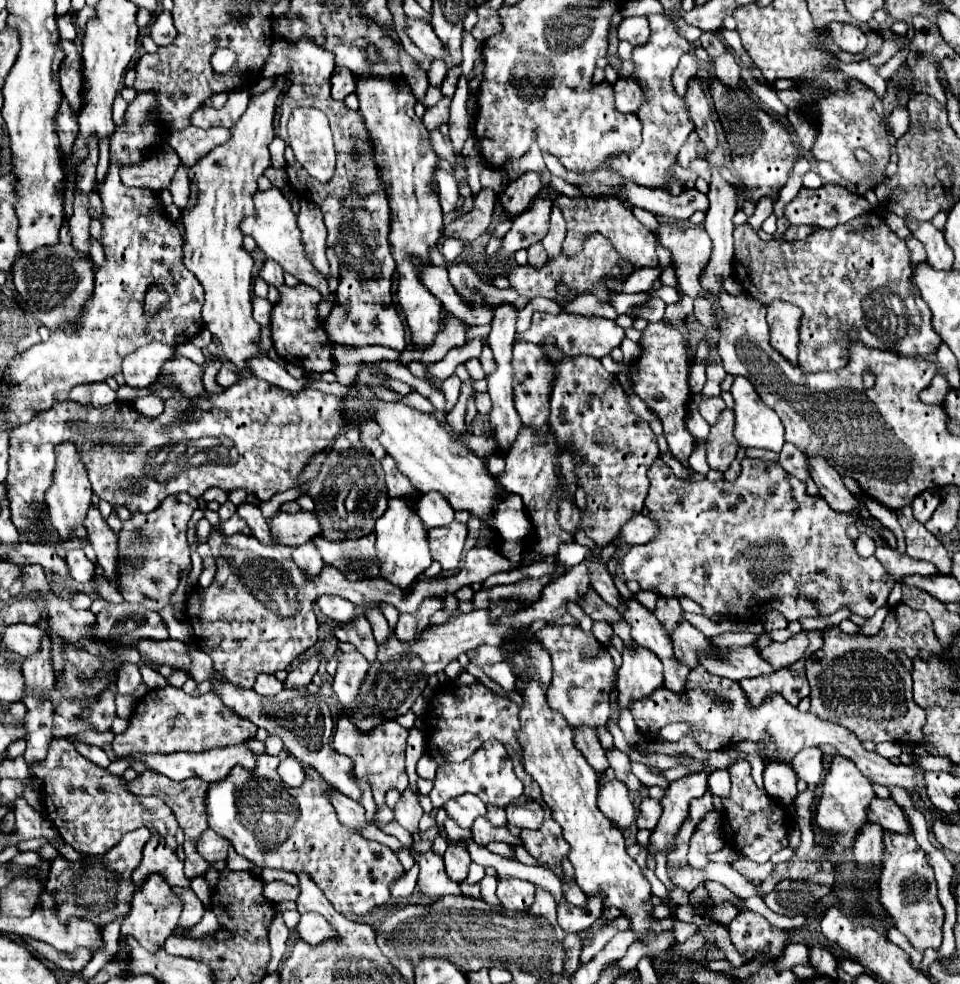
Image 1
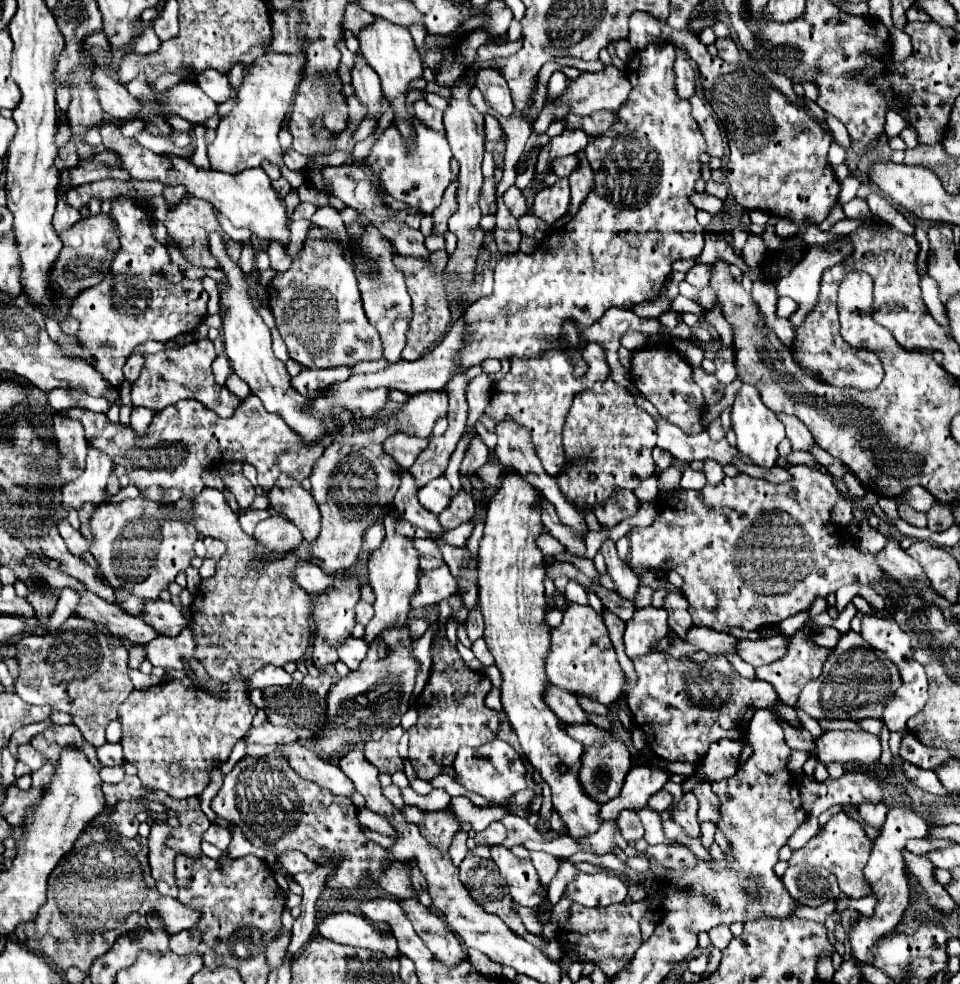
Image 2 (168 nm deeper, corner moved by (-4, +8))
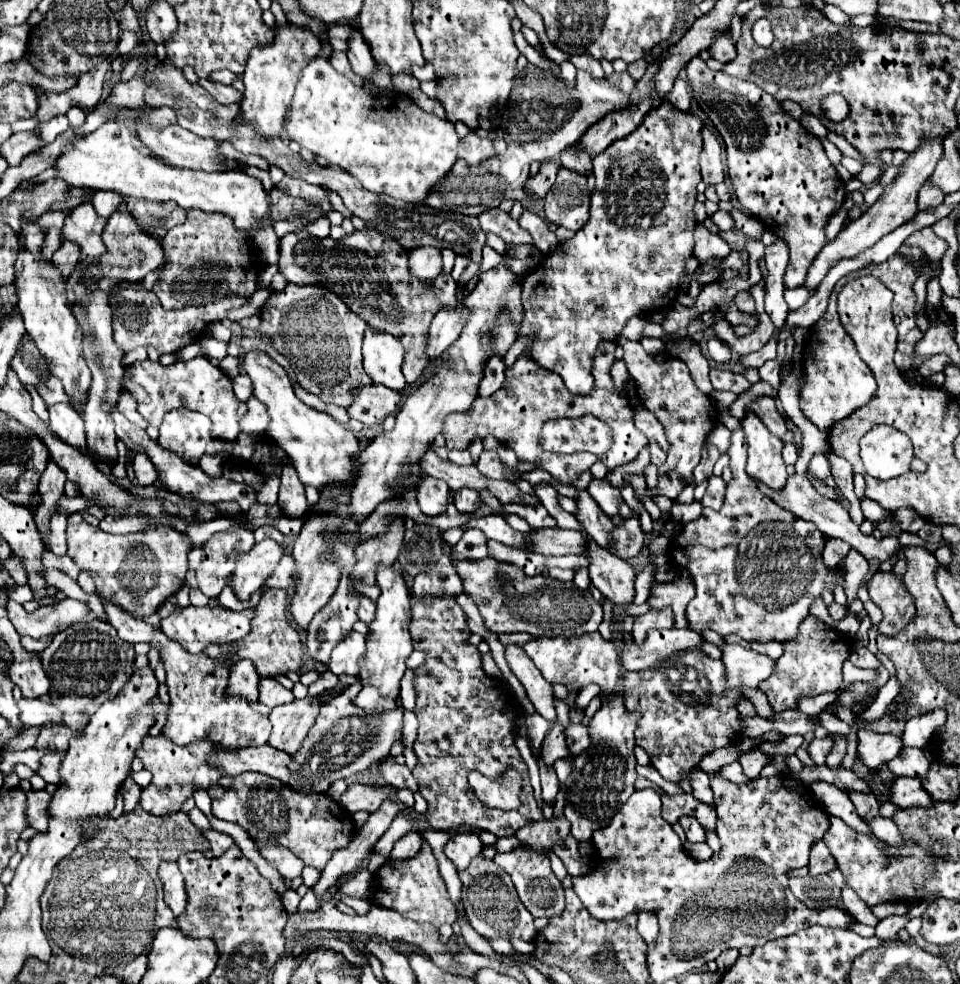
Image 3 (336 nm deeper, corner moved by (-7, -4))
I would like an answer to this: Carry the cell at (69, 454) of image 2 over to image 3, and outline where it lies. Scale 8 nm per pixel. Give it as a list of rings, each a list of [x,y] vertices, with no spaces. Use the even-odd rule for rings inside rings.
[[[53,405],[49,407],[49,427],[51,431],[71,447],[81,451],[87,449],[85,433],[83,433],[83,419],[71,405]]]

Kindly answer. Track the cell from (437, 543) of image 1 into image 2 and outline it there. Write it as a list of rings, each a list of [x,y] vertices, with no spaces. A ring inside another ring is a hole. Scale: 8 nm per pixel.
[[[460,489],[458,495],[450,501],[450,505],[444,509],[444,527],[446,529],[454,529],[458,527],[460,523],[466,523],[466,521],[472,521],[474,517],[474,497],[472,493]]]

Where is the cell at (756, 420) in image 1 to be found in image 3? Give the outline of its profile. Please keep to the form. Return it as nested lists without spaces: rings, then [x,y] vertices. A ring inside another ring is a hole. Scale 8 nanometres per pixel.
[[[751,411],[745,413],[745,417],[741,419],[741,429],[745,433],[745,443],[749,447],[749,477],[755,477],[771,489],[783,489],[787,481],[785,463],[781,459],[783,441],[775,437]]]

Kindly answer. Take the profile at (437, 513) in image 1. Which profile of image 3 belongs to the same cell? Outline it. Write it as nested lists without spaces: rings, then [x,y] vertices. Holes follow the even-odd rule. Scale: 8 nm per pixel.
[[[425,477],[419,485],[417,491],[417,501],[419,507],[425,515],[435,517],[445,513],[447,509],[447,501],[449,501],[449,487],[445,481],[435,479],[435,477]]]

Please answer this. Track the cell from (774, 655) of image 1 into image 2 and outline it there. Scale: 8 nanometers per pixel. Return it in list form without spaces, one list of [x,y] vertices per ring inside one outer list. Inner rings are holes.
[[[776,635],[776,637],[768,637],[768,639],[738,639],[736,641],[736,651],[738,655],[750,663],[752,667],[760,667],[760,665],[768,665],[776,659],[780,659],[784,655],[786,649],[786,641],[784,635]]]

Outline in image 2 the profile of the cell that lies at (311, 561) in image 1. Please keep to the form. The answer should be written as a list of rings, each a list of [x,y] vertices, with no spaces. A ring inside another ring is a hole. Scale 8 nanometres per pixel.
[[[278,477],[276,485],[268,491],[270,507],[292,521],[304,535],[304,541],[314,541],[320,531],[320,511],[312,501],[310,491],[306,491],[298,481],[290,477]]]

